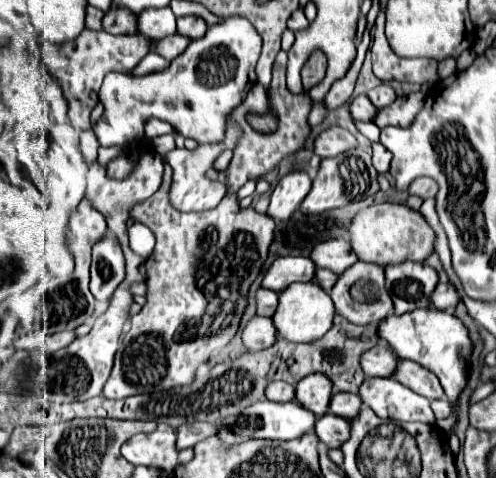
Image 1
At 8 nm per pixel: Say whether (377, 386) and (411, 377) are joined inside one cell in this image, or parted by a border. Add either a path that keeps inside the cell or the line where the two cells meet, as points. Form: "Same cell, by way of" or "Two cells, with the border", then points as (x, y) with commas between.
Two cells, with the border (392, 376), (396, 381), (405, 385), (408, 389), (419, 393), (422, 397), (426, 397), (431, 402)

